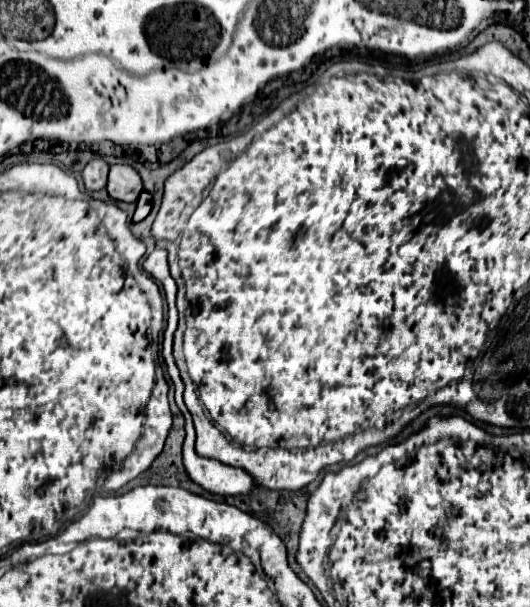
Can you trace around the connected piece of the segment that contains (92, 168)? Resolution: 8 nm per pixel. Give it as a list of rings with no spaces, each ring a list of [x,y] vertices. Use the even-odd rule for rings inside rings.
[[[94,158],[86,164],[86,168],[82,170],[82,178],[84,178],[84,186],[86,190],[102,190],[108,182],[108,164],[102,158]]]

